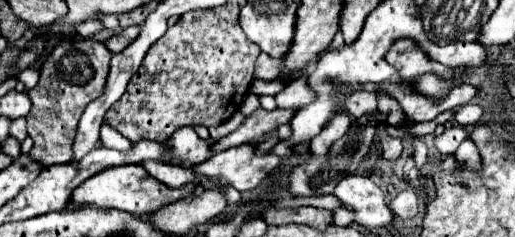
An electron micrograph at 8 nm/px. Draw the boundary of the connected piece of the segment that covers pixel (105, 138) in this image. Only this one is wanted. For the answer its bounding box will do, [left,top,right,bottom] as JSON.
[101,120,133,152]

